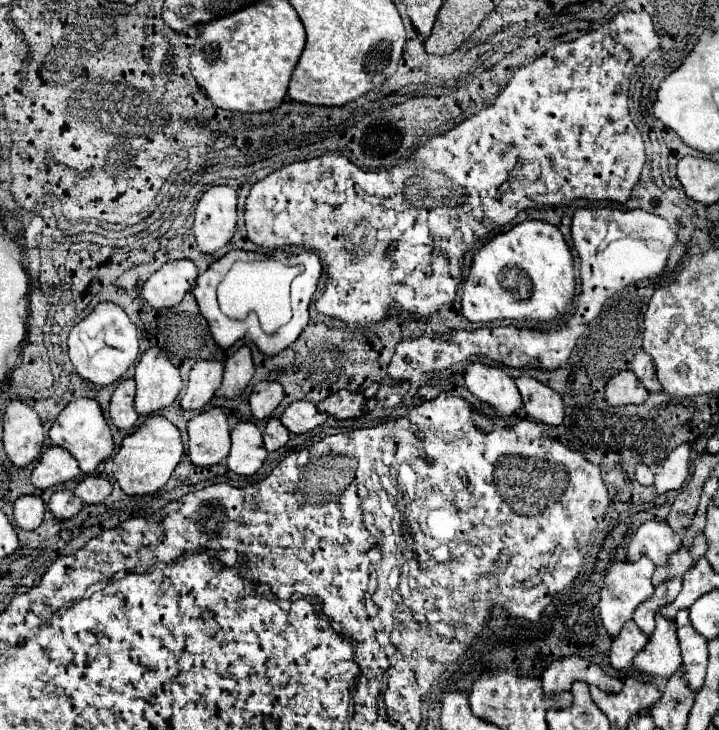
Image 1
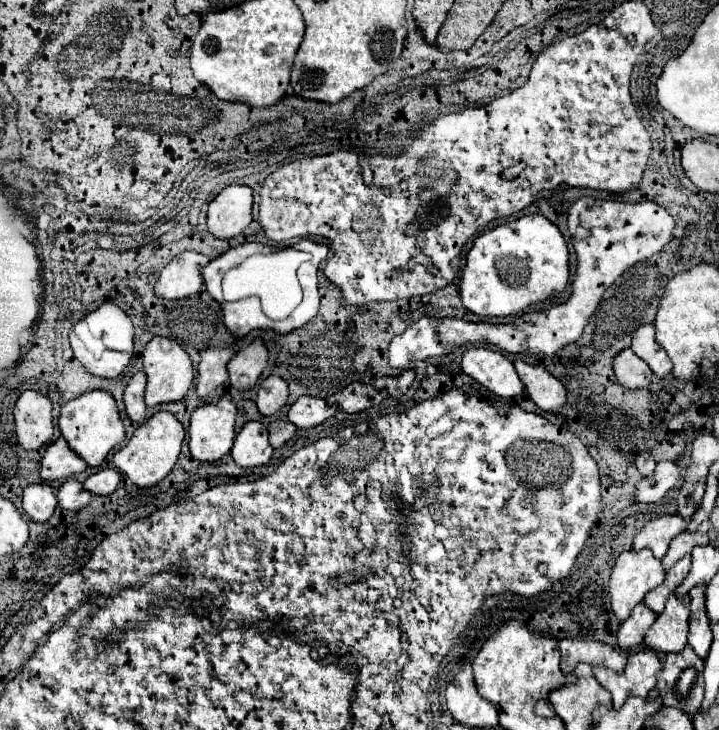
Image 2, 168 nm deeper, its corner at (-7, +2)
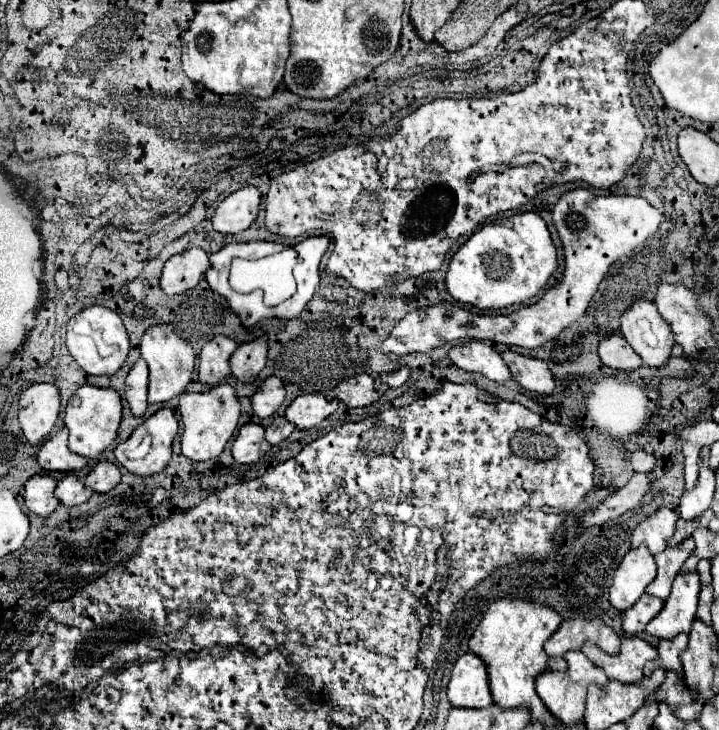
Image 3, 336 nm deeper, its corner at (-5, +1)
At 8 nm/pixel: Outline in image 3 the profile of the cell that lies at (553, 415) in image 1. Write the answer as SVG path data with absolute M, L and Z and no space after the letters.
M511 350L503 352L505 364L509 366L513 378L529 392L539 396L549 396L555 390L555 378L549 370L549 366L543 360L523 356Z

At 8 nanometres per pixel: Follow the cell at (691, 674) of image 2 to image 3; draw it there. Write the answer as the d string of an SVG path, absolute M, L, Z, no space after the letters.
M687 634L677 636L677 640L661 640L659 642L659 658L645 666L645 676L651 676L653 670L663 668L665 672L677 672L677 678L683 680L683 664L681 652L687 648Z

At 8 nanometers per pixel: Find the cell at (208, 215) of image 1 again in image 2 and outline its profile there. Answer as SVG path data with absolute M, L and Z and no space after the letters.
M247 185L225 187L207 211L209 233L219 239L231 239L247 229L253 215L253 189Z

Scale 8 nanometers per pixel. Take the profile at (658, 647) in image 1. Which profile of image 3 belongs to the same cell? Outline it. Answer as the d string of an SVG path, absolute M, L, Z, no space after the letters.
M677 576L673 582L671 596L667 598L663 610L647 624L647 634L659 640L673 640L681 632L689 632L697 614L699 598L699 576Z

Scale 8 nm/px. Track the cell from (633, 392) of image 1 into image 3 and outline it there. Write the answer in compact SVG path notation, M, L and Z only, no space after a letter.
M613 334L605 340L601 340L599 356L605 366L615 368L615 370L625 370L625 372L637 370L643 364L639 354L625 342L625 338L621 334Z

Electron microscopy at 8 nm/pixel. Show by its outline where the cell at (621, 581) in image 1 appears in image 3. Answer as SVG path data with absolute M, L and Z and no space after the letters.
M645 546L629 550L613 576L613 584L609 590L611 606L619 612L629 610L645 592L645 588L655 580L655 576L657 566L649 550Z

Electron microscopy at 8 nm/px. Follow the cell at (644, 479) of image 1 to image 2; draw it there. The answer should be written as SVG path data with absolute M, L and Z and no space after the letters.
M641 453L637 459L635 459L635 465L637 465L637 469L639 469L639 473L641 475L653 475L653 471L655 471L655 459L649 455L649 453Z

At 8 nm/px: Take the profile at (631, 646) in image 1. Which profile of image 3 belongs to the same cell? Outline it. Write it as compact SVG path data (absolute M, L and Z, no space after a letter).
M643 594L637 604L633 608L629 608L625 614L623 614L623 632L627 636L637 636L645 630L647 622L657 616L657 612L663 608L663 600L657 600L653 596L647 596Z

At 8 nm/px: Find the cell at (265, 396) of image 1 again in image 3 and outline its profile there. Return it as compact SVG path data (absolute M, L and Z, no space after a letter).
M271 376L271 378L263 380L259 384L257 392L251 396L253 412L259 418L273 416L277 412L277 408L283 404L283 400L285 400L285 386L277 376Z

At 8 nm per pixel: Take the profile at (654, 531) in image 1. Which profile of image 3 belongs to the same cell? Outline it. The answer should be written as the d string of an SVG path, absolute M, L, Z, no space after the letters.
M659 508L653 516L643 520L631 534L631 548L639 548L645 544L651 554L659 554L667 548L667 540L675 532L679 516L675 510Z

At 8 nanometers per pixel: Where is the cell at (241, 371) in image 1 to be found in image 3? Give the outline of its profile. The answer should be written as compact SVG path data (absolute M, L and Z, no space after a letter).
M265 336L253 340L253 342L245 342L237 348L237 352L233 352L229 364L231 364L231 372L233 376L243 382L243 384L253 384L257 374L263 370L267 360L267 340Z

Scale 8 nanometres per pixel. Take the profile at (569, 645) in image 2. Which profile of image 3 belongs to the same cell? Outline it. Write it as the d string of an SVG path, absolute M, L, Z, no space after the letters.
M569 620L561 622L557 632L545 644L547 656L563 658L571 650L581 650L585 642L593 642L603 652L615 656L621 648L621 638L601 620Z

